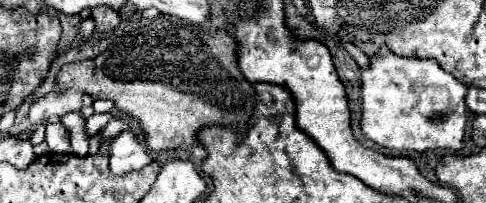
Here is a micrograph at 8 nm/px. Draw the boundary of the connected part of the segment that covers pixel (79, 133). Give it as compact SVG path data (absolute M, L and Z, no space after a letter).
M72 112L60 118L64 128L70 132L72 138L72 152L76 156L84 156L88 154L88 132L86 132L86 120L82 116L82 112Z

